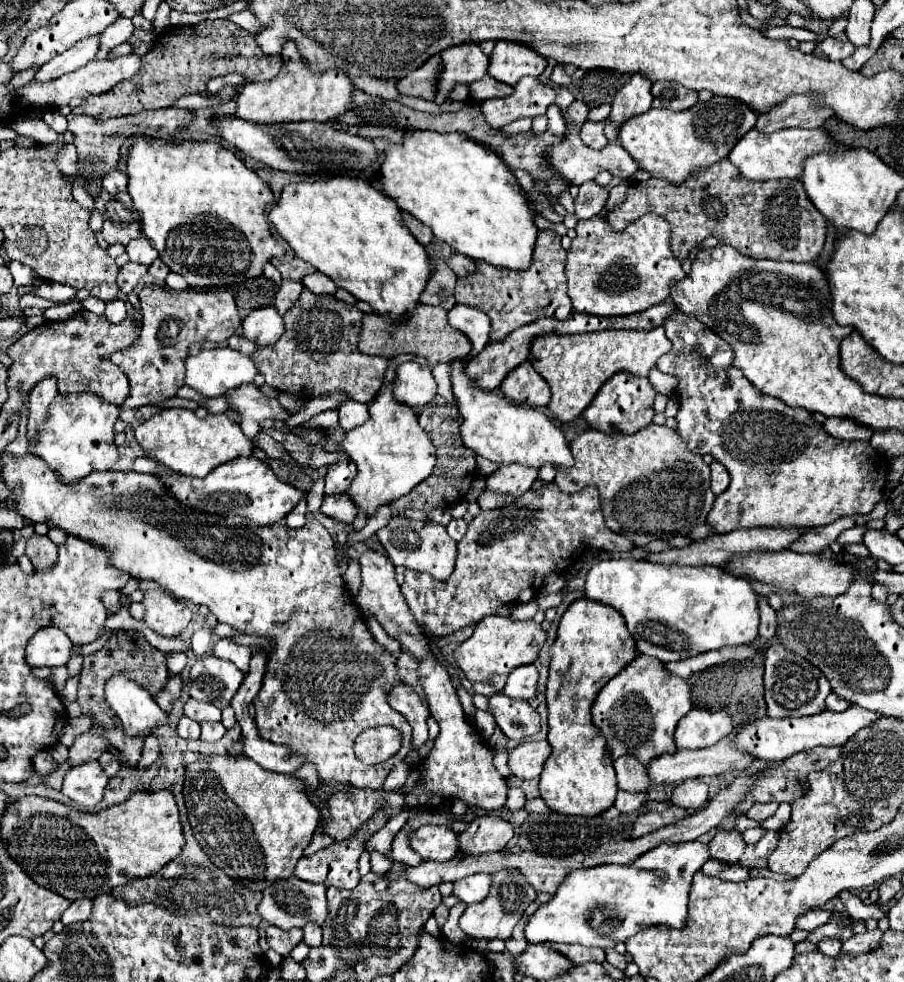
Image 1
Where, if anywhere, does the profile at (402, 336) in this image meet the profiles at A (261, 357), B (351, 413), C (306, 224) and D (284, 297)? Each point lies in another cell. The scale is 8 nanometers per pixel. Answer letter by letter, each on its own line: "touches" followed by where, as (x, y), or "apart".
A: touches (358, 341)
B: apart
C: touches (395, 318)
D: apart

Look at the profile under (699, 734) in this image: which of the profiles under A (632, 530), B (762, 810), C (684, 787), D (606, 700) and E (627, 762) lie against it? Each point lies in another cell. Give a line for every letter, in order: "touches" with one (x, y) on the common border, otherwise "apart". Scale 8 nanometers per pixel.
A: apart
B: apart
C: apart
D: touches (675, 728)
E: apart

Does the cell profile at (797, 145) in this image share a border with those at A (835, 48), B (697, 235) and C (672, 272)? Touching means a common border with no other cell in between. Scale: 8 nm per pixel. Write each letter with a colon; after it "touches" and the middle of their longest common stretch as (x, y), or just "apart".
A: apart
B: touches (757, 180)
C: apart

